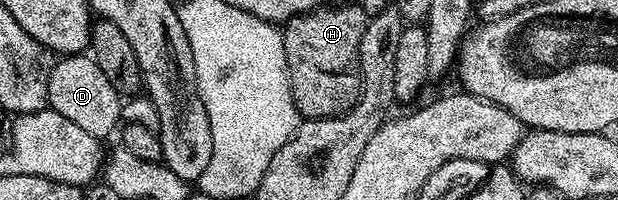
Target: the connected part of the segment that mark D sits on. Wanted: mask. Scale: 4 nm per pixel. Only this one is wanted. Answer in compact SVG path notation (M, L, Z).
M61 55L53 63L48 87L48 107L62 114L62 118L70 118L70 122L86 130L86 134L105 138L112 131L115 133L122 120L121 103L122 93L113 86L110 78L106 78L106 74L102 74L102 70L98 70L98 62L94 62L91 55Z

